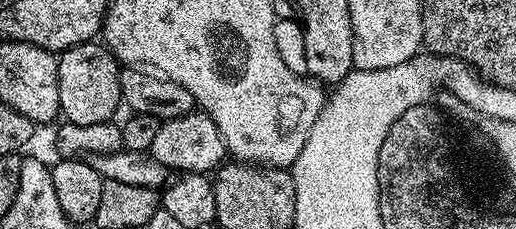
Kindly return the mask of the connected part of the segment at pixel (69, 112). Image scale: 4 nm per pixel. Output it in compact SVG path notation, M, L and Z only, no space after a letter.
M97 40L64 50L58 57L58 86L63 118L77 126L111 120L118 105L123 104L122 88L118 82L119 72L119 62L114 60L105 44Z

